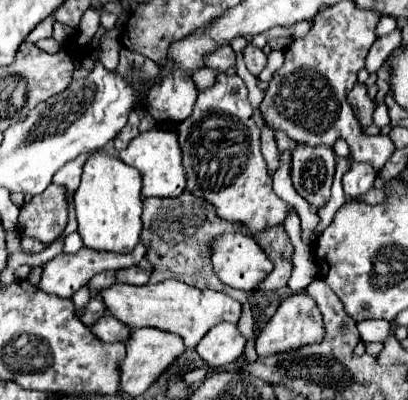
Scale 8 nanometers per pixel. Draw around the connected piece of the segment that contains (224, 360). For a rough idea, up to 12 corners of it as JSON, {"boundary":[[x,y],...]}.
{"boundary":[[219,323],[195,351],[211,369],[233,363],[247,339]]}

